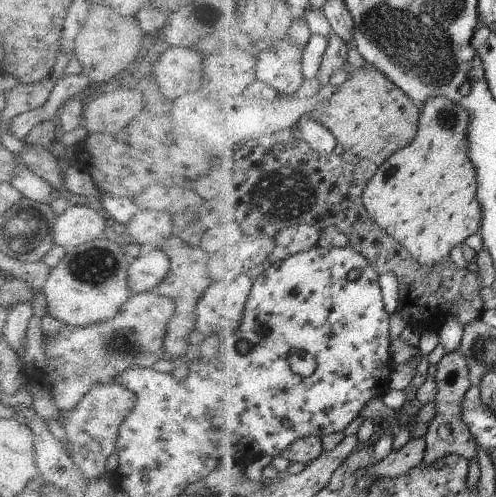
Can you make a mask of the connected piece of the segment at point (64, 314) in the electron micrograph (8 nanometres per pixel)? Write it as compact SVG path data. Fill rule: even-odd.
M104 237L71 248L43 286L48 314L75 327L111 321L132 296L127 279L130 265L124 246Z

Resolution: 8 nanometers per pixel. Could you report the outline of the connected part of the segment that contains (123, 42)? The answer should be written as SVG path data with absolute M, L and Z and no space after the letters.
M98 2L91 5L88 16L74 38L74 55L82 67L82 75L90 78L93 86L110 81L126 70L142 46L143 32L135 17L124 18L114 8Z

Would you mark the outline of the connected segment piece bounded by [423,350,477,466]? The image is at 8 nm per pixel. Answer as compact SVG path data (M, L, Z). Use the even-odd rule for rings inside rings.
M461 350L455 353L447 353L438 363L436 381L439 392L435 401L439 411L436 418L432 421L429 433L426 436L429 449L423 464L432 466L442 457L453 454L468 457L470 460L472 457L477 458L475 438L471 435L470 427L464 418L465 398L472 386L467 356Z

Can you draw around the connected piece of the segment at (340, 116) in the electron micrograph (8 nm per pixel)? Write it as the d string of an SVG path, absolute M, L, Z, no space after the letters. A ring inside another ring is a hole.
M367 66L360 71L354 70L354 73L339 87L326 91L329 96L329 103L322 103L307 114L314 114L313 120L325 124L337 136L339 143L342 144L348 152L352 152L358 158L370 159L382 166L389 161L394 154L407 146L410 146L418 136L421 129L421 114L423 105L417 103L403 88L400 88L394 81L391 81L386 73Z

